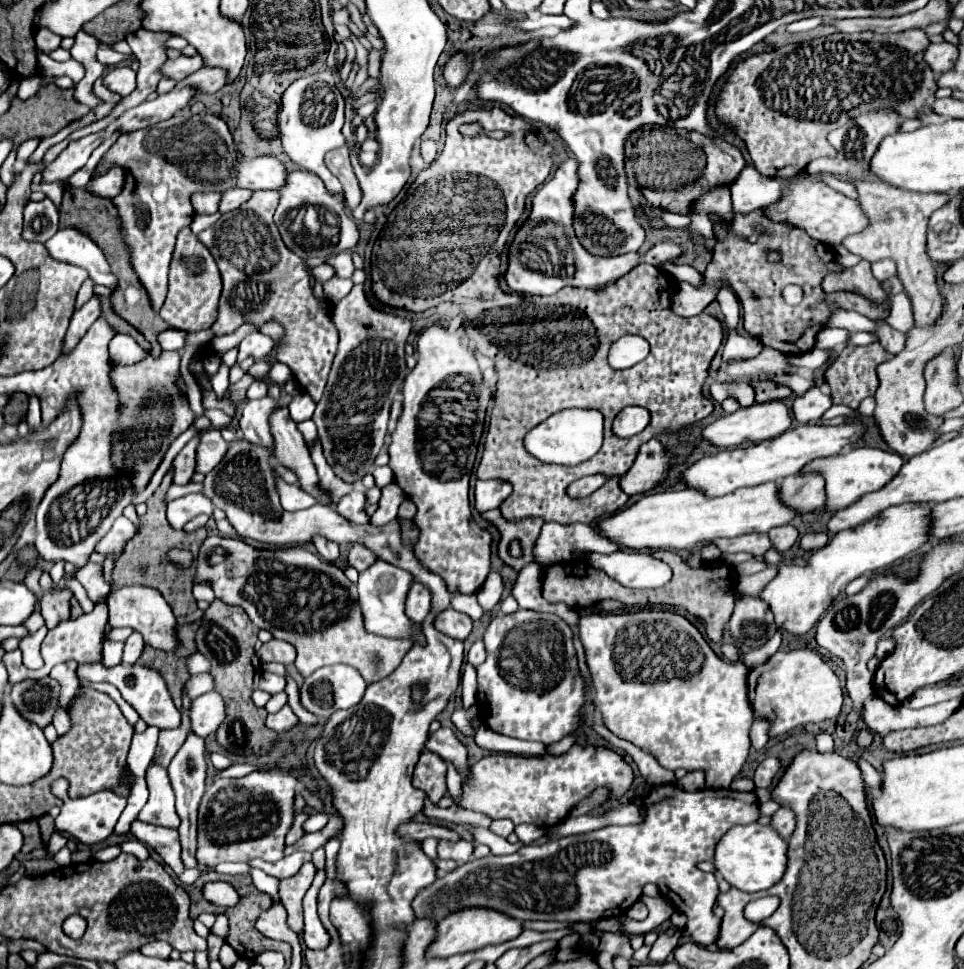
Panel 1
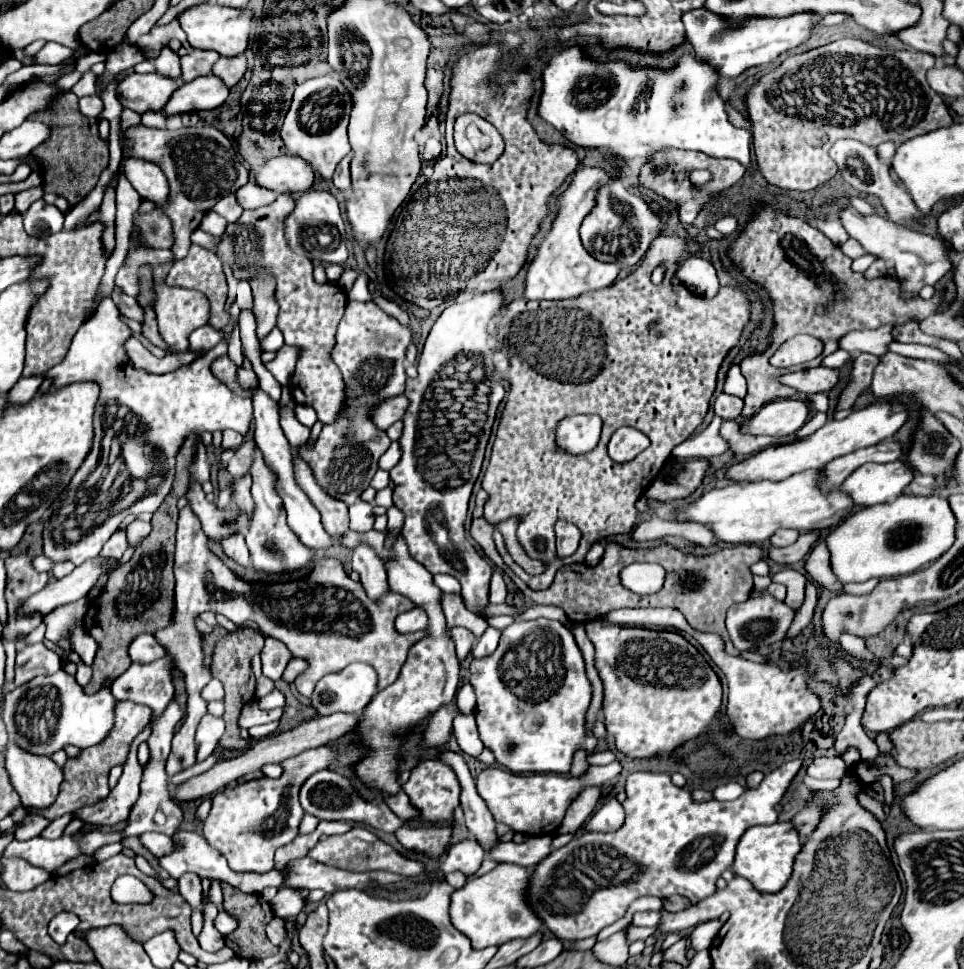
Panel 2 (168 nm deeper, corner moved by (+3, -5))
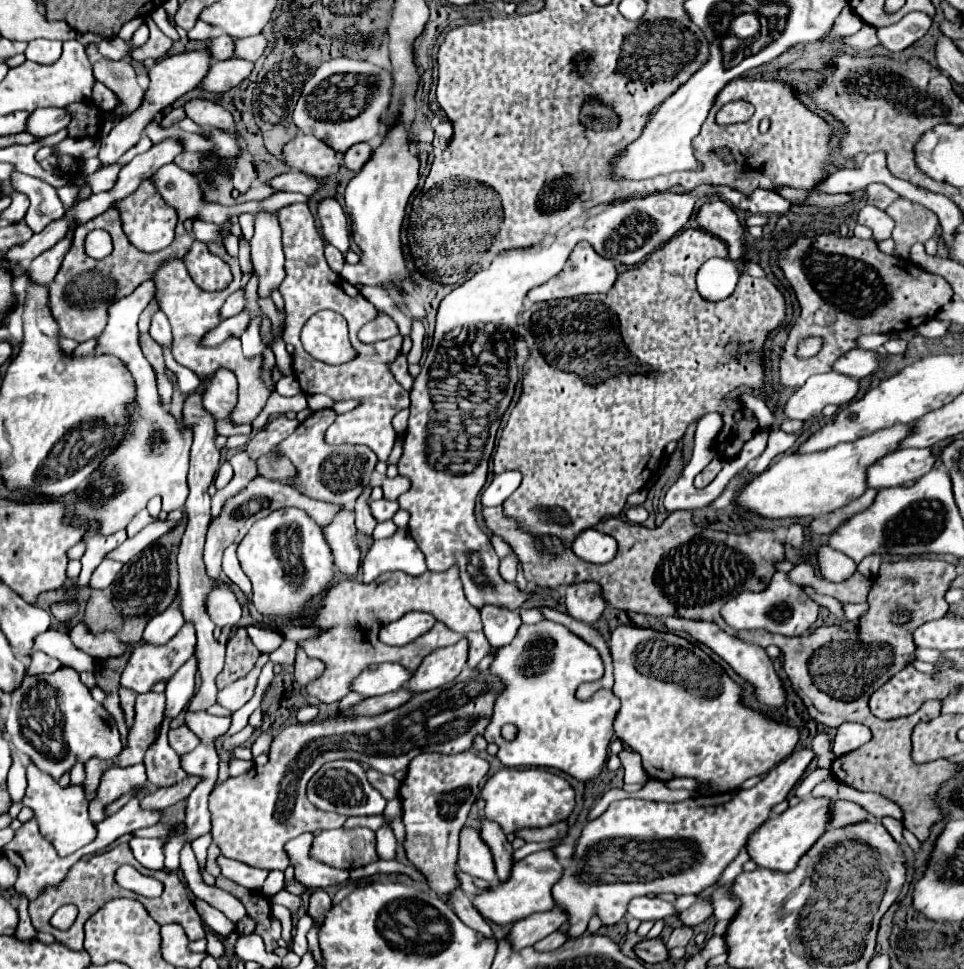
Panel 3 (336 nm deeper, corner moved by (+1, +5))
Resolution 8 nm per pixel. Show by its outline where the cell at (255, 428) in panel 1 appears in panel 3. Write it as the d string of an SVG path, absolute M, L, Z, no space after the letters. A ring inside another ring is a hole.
M299 508L273 510L267 518L261 518L259 522L255 522L255 526L251 526L247 536L239 544L237 556L243 566L243 572L249 576L253 584L251 600L255 608L269 618L297 620L299 616L305 614L307 600L321 596L333 584L333 556L325 542L321 526L317 522L311 522L307 512Z

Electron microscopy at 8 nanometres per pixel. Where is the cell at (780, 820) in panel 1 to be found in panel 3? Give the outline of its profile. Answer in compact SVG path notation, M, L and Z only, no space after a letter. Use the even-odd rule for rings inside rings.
M835 798L833 804L831 804L831 826L835 826L835 828L847 826L847 824L853 824L853 822L861 822L861 820L869 820L869 818L871 818L871 814L867 814L855 802Z

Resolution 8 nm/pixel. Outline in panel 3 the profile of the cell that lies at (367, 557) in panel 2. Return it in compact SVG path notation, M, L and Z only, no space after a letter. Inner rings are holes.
M367 488L359 500L355 502L355 528L357 532L365 534L365 536L373 536L373 530L377 526L375 518L371 516L371 510L369 510L369 494L371 494L371 488Z

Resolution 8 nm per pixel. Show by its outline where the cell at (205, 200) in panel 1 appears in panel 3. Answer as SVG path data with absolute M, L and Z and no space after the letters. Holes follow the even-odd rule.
M243 213L238 216L238 223L241 227L244 238L247 241L249 241L254 234L254 228L253 228L254 220L255 220L254 215L250 213Z

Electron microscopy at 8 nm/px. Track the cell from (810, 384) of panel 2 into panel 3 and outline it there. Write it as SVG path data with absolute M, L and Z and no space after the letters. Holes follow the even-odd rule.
M849 350L847 354L843 354L843 358L839 358L839 362L835 362L833 370L839 374L847 374L851 378L863 378L875 372L879 364L881 364L881 358L875 356L873 352Z

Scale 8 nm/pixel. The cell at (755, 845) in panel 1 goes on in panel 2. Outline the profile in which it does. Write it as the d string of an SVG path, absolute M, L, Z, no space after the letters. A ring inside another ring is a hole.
M775 822L771 826L753 826L739 840L733 870L739 876L747 878L761 892L779 892L787 884L793 872L793 862L801 846L803 842L799 838L799 832L795 830L791 822Z

